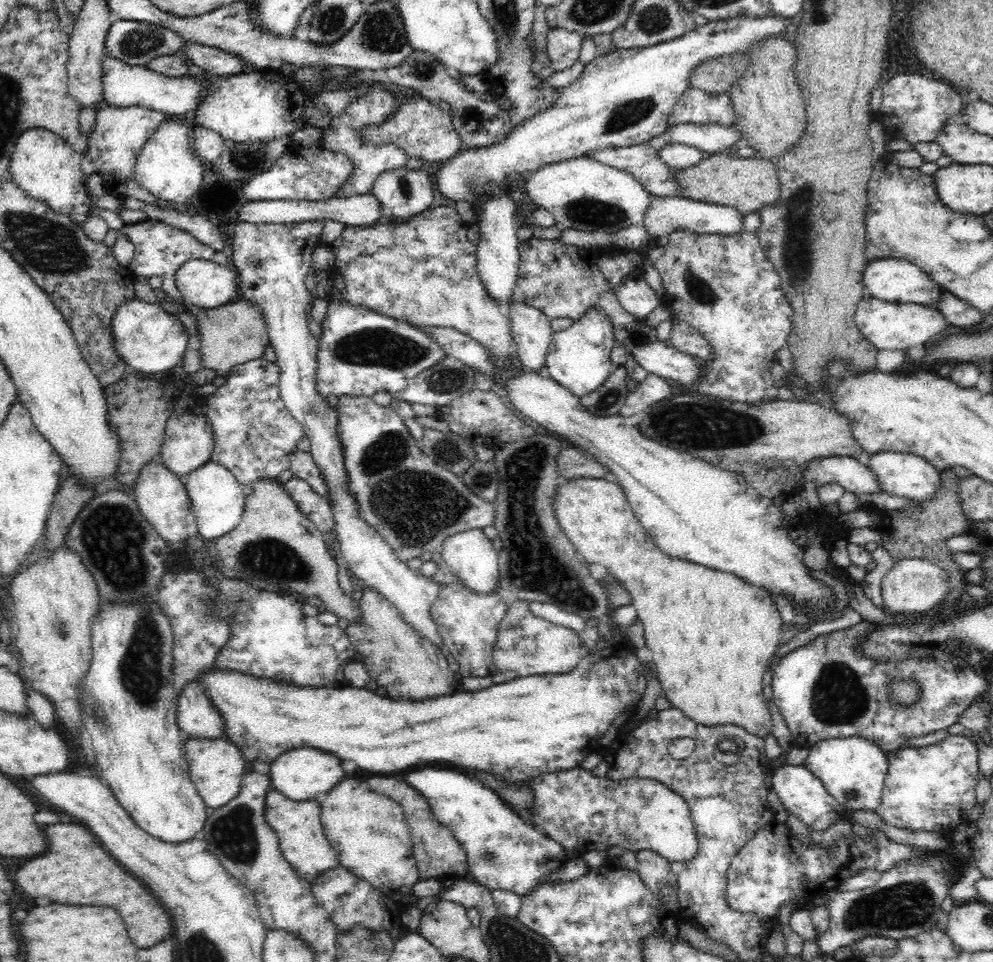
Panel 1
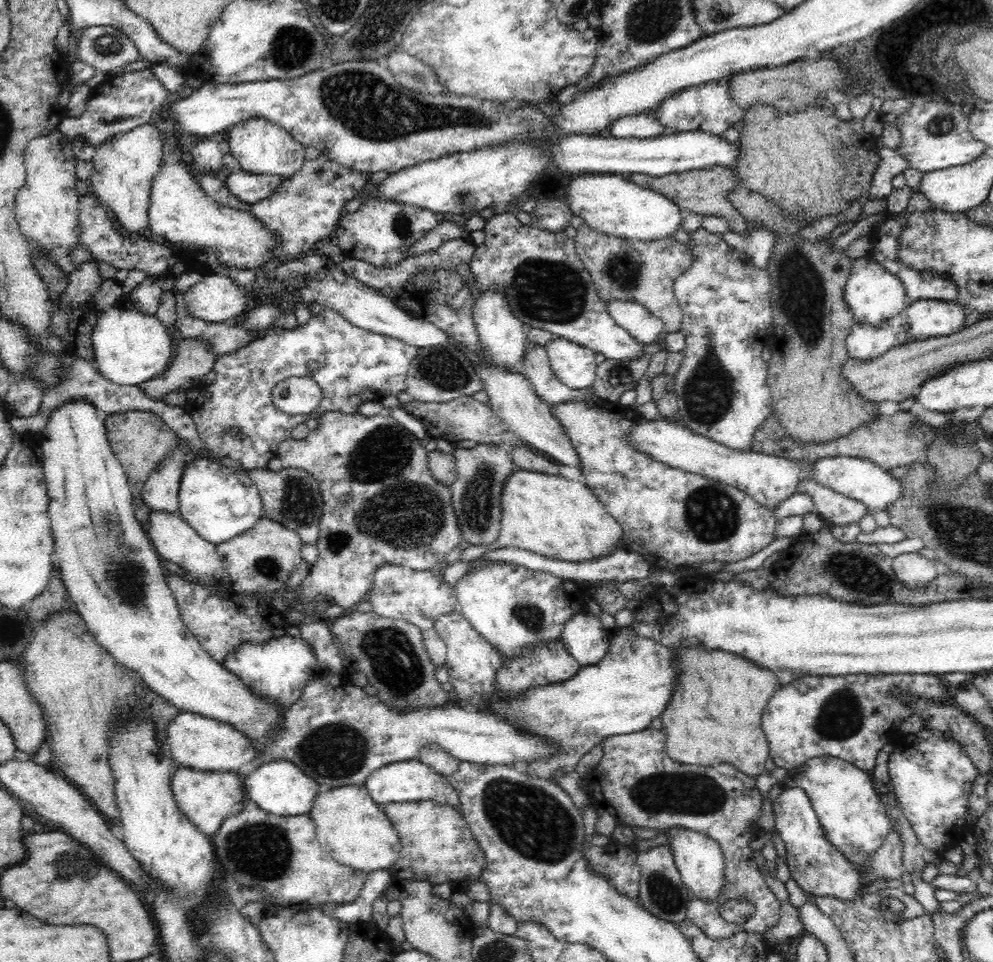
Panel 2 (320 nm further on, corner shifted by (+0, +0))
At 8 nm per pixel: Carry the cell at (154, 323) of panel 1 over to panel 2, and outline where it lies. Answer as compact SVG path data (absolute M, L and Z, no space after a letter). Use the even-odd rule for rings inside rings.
M118 300L105 310L91 332L97 371L113 383L134 386L160 377L172 360L172 338L156 315L148 316L132 308L130 302Z

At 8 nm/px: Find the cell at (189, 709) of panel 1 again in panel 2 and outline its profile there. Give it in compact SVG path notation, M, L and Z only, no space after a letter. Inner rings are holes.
M181 711L168 724L167 751L176 766L202 772L236 772L240 766L257 760L252 741L231 724Z

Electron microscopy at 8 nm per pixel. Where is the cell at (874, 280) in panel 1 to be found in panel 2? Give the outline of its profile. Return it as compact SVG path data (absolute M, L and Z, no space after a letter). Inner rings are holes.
M869 255L853 260L844 287L844 300L852 313L855 324L880 324L902 313L909 302L903 282Z

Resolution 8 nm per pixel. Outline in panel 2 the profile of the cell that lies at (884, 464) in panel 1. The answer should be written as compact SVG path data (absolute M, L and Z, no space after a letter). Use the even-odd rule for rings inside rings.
M852 456L826 457L812 463L813 481L820 486L831 488L848 498L859 500L868 509L886 511L897 498L900 498L902 485L886 468L869 460Z

